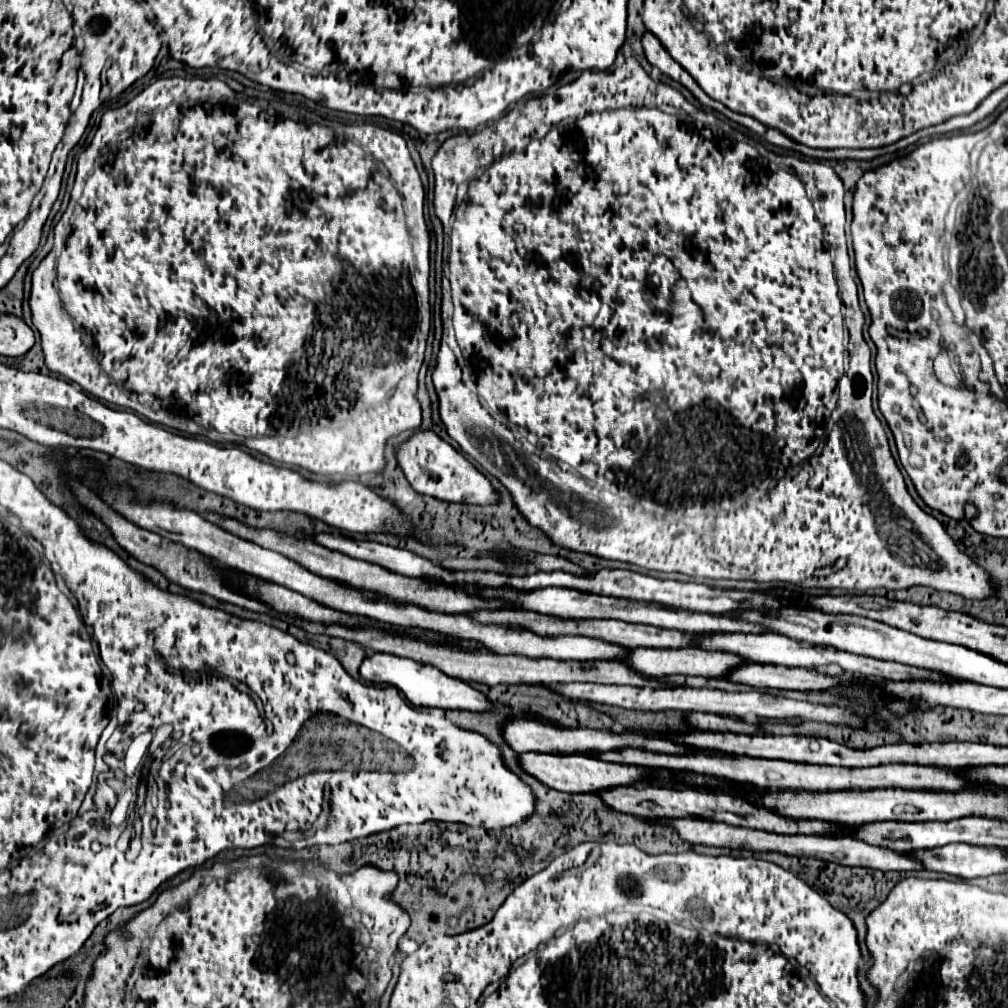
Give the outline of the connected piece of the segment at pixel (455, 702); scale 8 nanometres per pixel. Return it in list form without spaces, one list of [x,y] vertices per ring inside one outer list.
[[[374,653],[364,659],[360,667],[362,679],[370,683],[392,685],[406,695],[406,699],[416,707],[442,707],[442,709],[468,709],[468,711],[486,711],[490,701],[476,689],[472,689],[466,681],[444,675],[440,669],[422,665],[412,659],[404,659],[390,653]]]

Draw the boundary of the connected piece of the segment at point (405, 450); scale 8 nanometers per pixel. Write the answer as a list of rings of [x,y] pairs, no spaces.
[[[432,429],[414,433],[408,441],[400,443],[394,451],[396,451],[398,467],[402,469],[404,477],[414,487],[414,491],[422,495],[430,495],[450,503],[472,503],[472,505],[488,505],[498,501],[498,493],[492,489],[490,481],[450,443],[440,439]]]

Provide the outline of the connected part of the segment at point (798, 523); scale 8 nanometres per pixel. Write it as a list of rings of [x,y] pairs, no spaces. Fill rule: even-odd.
[[[632,59],[632,61],[626,61],[626,63],[624,63],[624,65],[620,65],[620,67],[616,67],[616,69],[614,69],[614,71],[610,71],[610,73],[606,73],[606,71],[582,71],[582,73],[580,73],[580,75],[578,75],[578,77],[570,77],[570,75],[568,75],[568,77],[562,77],[562,79],[560,79],[560,81],[556,81],[556,83],[554,83],[554,87],[550,87],[550,91],[546,91],[546,93],[544,93],[544,95],[540,95],[540,97],[530,97],[530,99],[528,99],[528,101],[522,101],[522,103],[520,103],[520,105],[518,105],[518,107],[516,107],[516,109],[514,109],[514,107],[510,107],[510,111],[506,111],[506,115],[504,115],[504,117],[502,117],[502,119],[498,119],[498,121],[496,121],[496,123],[492,123],[492,125],[486,125],[486,127],[482,127],[482,129],[478,129],[478,131],[476,131],[476,133],[474,133],[474,135],[476,135],[476,137],[474,137],[474,139],[476,139],[476,143],[472,143],[472,139],[470,139],[470,137],[468,137],[468,135],[454,135],[454,137],[448,137],[448,139],[446,139],[446,141],[444,141],[444,143],[442,143],[442,145],[440,145],[440,149],[438,149],[438,151],[436,151],[436,155],[434,155],[434,159],[432,159],[432,171],[434,171],[434,213],[436,213],[436,217],[438,217],[438,219],[440,219],[440,221],[442,221],[442,227],[443,227],[443,230],[444,230],[444,246],[450,246],[450,257],[448,257],[448,265],[450,265],[450,283],[452,283],[452,303],[454,303],[454,317],[452,317],[452,321],[454,321],[454,331],[456,331],[456,341],[458,341],[458,345],[460,345],[460,349],[462,349],[462,352],[461,352],[461,350],[460,350],[460,352],[459,352],[459,353],[458,353],[458,352],[455,352],[455,351],[456,351],[456,350],[457,350],[457,351],[458,351],[458,347],[457,347],[457,349],[456,349],[456,347],[446,347],[446,339],[442,339],[442,345],[440,345],[440,353],[438,353],[438,359],[436,359],[436,366],[435,366],[435,369],[434,369],[434,371],[432,371],[432,383],[434,383],[434,387],[436,387],[436,395],[438,395],[438,411],[440,411],[440,419],[442,419],[442,423],[444,423],[444,427],[446,427],[446,433],[448,433],[448,435],[450,435],[450,437],[452,437],[452,439],[454,439],[454,441],[456,441],[456,443],[458,443],[458,445],[460,445],[460,447],[462,447],[462,451],[464,451],[464,453],[466,453],[466,455],[470,455],[470,457],[472,457],[472,459],[474,459],[474,461],[478,461],[478,463],[480,463],[480,465],[482,465],[482,467],[484,467],[484,469],[486,469],[486,471],[488,471],[488,473],[490,473],[490,475],[494,475],[494,477],[496,477],[496,479],[498,479],[498,481],[500,481],[500,483],[502,483],[502,485],[504,485],[504,487],[506,487],[506,489],[508,489],[508,493],[510,493],[510,495],[512,495],[512,501],[514,501],[514,505],[516,505],[516,507],[518,507],[518,511],[520,511],[520,513],[522,513],[522,517],[524,517],[524,519],[526,519],[526,521],[528,521],[528,523],[530,523],[530,525],[532,525],[532,527],[538,527],[538,529],[540,529],[540,531],[542,531],[542,533],[544,533],[544,535],[548,535],[548,537],[550,537],[550,541],[552,541],[552,543],[554,543],[554,545],[558,545],[558,547],[562,547],[562,549],[570,549],[570,551],[576,551],[576,553],[588,553],[588,555],[594,555],[594,557],[600,557],[600,559],[608,559],[608,561],[622,561],[622,563],[630,563],[630,565],[636,565],[636,567],[642,567],[642,569],[648,569],[648,571],[660,571],[660,573],[684,573],[684,575],[690,575],[690,577],[700,577],[700,579],[734,579],[734,581],[756,581],[756,583],[778,583],[778,581],[784,581],[784,583],[794,583],[794,585],[800,585],[800,587],[822,587],[822,589],[848,589],[848,591],[850,591],[850,589],[854,589],[854,591],[868,591],[868,589],[880,589],[880,587],[884,587],[884,589],[886,589],[886,591],[898,591],[898,589],[910,589],[910,587],[914,587],[914,585],[922,585],[922,587],[930,587],[930,589],[936,589],[936,591],[946,591],[946,593],[954,593],[954,595],[960,595],[960,597],[964,597],[964,599],[988,599],[988,597],[992,597],[992,595],[996,595],[996,589],[998,589],[998,581],[996,581],[996,579],[994,579],[994,577],[992,577],[992,575],[990,575],[990,573],[988,573],[988,571],[984,571],[984,569],[982,569],[982,567],[980,567],[980,565],[976,565],[976,563],[974,563],[974,561],[972,561],[972,559],[970,559],[970,557],[968,557],[968,555],[966,555],[966,553],[962,553],[962,551],[960,551],[960,549],[958,549],[958,545],[956,545],[956,543],[954,543],[954,541],[952,541],[952,537],[950,537],[950,535],[948,535],[948,533],[946,533],[946,531],[944,531],[944,527],[942,527],[942,525],[940,525],[940,521],[938,521],[938,519],[934,519],[934,517],[930,517],[930,515],[928,515],[928,513],[924,513],[924,511],[922,511],[922,509],[920,509],[920,507],[918,507],[918,505],[916,505],[916,503],[914,503],[914,499],[912,499],[912,497],[910,497],[910,495],[908,495],[908,491],[906,491],[906,483],[904,483],[904,477],[902,477],[902,473],[900,473],[900,469],[898,469],[898,467],[896,467],[896,463],[894,463],[894,459],[892,459],[892,455],[890,455],[890,447],[888,447],[888,439],[886,439],[886,433],[884,433],[884,427],[882,427],[882,423],[880,423],[880,421],[878,421],[878,419],[876,419],[876,415],[874,415],[874,411],[872,411],[872,395],[873,395],[873,381],[874,381],[874,380],[873,380],[873,374],[872,374],[872,371],[871,371],[871,351],[870,351],[870,349],[868,349],[868,345],[866,345],[866,341],[864,341],[864,337],[863,337],[863,325],[864,325],[864,316],[863,316],[863,312],[862,312],[862,310],[861,310],[861,308],[860,308],[860,305],[859,305],[859,298],[858,298],[858,289],[857,289],[857,285],[856,285],[856,282],[855,282],[855,280],[854,280],[854,278],[853,278],[853,277],[852,277],[852,275],[851,275],[851,264],[850,264],[850,259],[849,259],[849,255],[848,255],[848,250],[847,250],[847,242],[846,242],[846,234],[845,234],[845,229],[844,229],[844,226],[845,226],[845,217],[846,217],[846,214],[845,214],[845,205],[844,205],[844,185],[842,185],[842,181],[841,181],[841,179],[840,179],[840,177],[838,177],[838,175],[836,175],[836,171],[834,171],[834,169],[832,169],[832,167],[828,167],[828,165],[824,165],[824,163],[818,163],[818,161],[802,161],[802,159],[796,159],[796,157],[780,157],[780,155],[774,155],[774,153],[770,153],[770,151],[768,151],[768,149],[764,149],[764,147],[760,147],[760,145],[758,145],[758,143],[750,143],[750,141],[748,141],[748,139],[746,139],[746,137],[742,137],[742,133],[740,133],[740,131],[736,131],[736,129],[732,129],[732,127],[730,127],[730,125],[728,125],[728,123],[724,123],[724,121],[720,121],[720,119],[718,119],[718,117],[716,117],[716,115],[712,115],[712,113],[708,113],[708,111],[702,111],[702,109],[696,109],[696,107],[694,107],[694,105],[690,105],[690,103],[688,103],[688,101],[686,101],[686,97],[684,97],[684,95],[682,95],[682,93],[680,93],[680,91],[676,91],[676,89],[672,89],[672,87],[670,87],[670,85],[666,85],[666,83],[660,83],[660,81],[654,81],[654,79],[652,79],[652,77],[650,77],[650,75],[648,75],[648,73],[646,73],[646,71],[644,71],[644,69],[642,69],[642,65],[640,65],[640,63],[638,63],[638,61],[634,61],[634,59]],[[466,181],[470,181],[470,183],[468,183],[468,193],[466,193],[466,197],[464,197],[464,201],[462,201],[462,203],[460,203],[460,205],[456,205],[456,191],[458,191],[458,185],[462,185],[462,183],[466,183]],[[452,213],[454,213],[454,219],[456,219],[456,221],[454,221],[454,227],[450,227],[450,219],[452,219]],[[462,358],[463,358],[463,360],[464,360],[464,361],[462,361],[462,362],[464,362],[464,363],[465,363],[465,360],[466,360],[466,361],[468,361],[468,363],[470,363],[470,371],[472,371],[472,377],[474,377],[474,383],[476,383],[476,393],[472,393],[472,391],[470,391],[470,389],[468,389],[468,387],[466,387],[466,385],[464,385],[464,383],[462,383],[462,365],[463,365],[463,363],[461,363],[461,361],[459,361],[459,360],[462,360]],[[772,445],[774,445],[774,447],[778,447],[778,451],[776,451],[776,453],[772,453]]]

